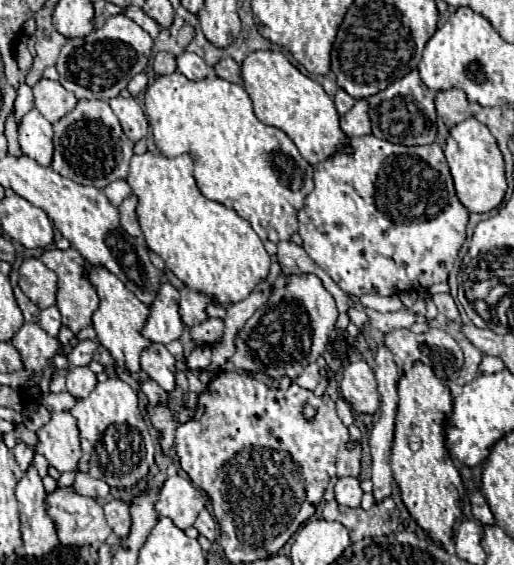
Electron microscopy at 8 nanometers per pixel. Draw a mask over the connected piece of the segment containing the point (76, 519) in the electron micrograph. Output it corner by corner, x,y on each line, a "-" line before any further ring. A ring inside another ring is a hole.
57,488
53,494
47,494
45,502
47,502
47,512
57,526
57,536
65,546
103,544
113,534
113,530
109,530
109,524
103,516
103,508
93,498
79,496
69,488

